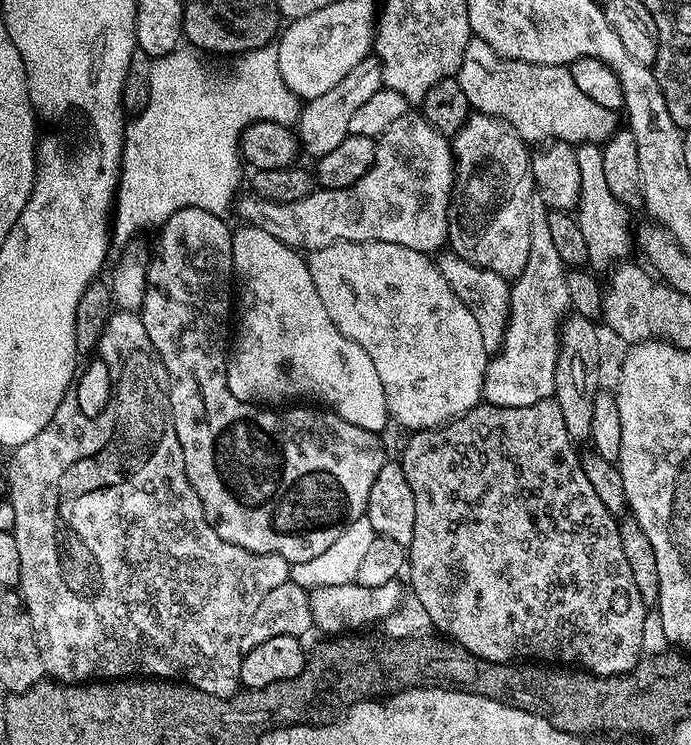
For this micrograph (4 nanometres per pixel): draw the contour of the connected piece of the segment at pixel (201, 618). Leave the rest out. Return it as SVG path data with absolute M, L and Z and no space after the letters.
M148 392L144 394L144 408L138 408L138 412L134 408L128 408L130 412L130 426L124 426L122 420L122 428L118 428L118 432L112 432L114 436L106 436L100 432L80 432L76 428L76 432L72 432L72 416L70 416L70 402L62 401L58 406L58 410L54 414L54 418L50 418L50 422L41 432L34 438L30 438L30 442L26 442L22 446L11 449L8 460L8 489L7 495L14 506L14 526L12 527L12 537L18 542L18 562L22 562L22 570L20 571L20 582L18 591L24 598L24 607L27 608L30 618L32 619L32 629L36 635L38 642L38 650L42 658L42 666L45 673L51 679L64 684L79 684L81 682L92 682L105 680L118 680L121 678L159 678L161 680L171 680L173 682L183 682L192 688L202 690L211 696L217 696L223 700L229 699L241 691L240 667L242 666L242 658L244 657L244 647L242 646L242 637L246 635L246 626L250 626L250 618L254 618L254 610L258 610L258 605L262 603L262 598L266 598L266 594L270 594L270 590L274 590L274 586L282 586L289 583L290 565L286 558L282 558L278 554L258 554L246 550L242 546L234 546L234 542L226 542L226 538L218 538L218 534L214 530L214 526L206 518L202 502L198 498L198 494L194 490L194 486L190 482L190 478L186 474L186 466L184 465L184 455L182 454L182 446L178 442L178 434L174 430L174 418L172 417L172 407L166 404L166 400L148 400L148 396L156 398L156 394Z

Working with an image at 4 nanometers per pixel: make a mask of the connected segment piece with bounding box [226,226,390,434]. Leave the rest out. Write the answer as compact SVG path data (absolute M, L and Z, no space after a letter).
M240 226L240 229L237 227L232 234L232 267L235 275L239 279L240 276L244 279L244 289L241 292L239 289L238 292L240 329L237 332L235 329L228 354L226 382L230 386L230 394L234 394L234 398L244 400L247 404L261 406L271 405L273 403L271 400L288 400L291 396L309 396L310 399L317 400L317 402L312 401L317 405L346 418L346 422L354 422L354 426L362 426L362 430L370 430L377 434L383 433L383 428L390 424L390 417L386 406L386 390L382 390L382 378L378 378L378 370L374 370L374 362L370 362L370 354L366 354L366 350L362 350L362 346L358 346L358 342L346 338L346 334L342 334L342 330L338 330L338 326L334 326L334 322L330 322L330 314L326 314L326 306L322 306L322 298L318 298L318 290L314 290L314 278L310 278L307 259L297 249L287 248L285 244L278 242L278 238L274 238L274 234L266 234L266 230Z

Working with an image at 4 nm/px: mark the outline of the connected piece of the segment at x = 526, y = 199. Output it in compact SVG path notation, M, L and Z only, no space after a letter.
M476 112L469 115L468 121L457 130L455 136L450 140L452 146L452 154L454 157L454 179L452 182L452 197L448 203L448 239L447 247L451 251L456 252L462 258L466 258L466 262L474 262L478 266L482 266L486 270L494 270L494 274L505 278L515 278L522 274L522 270L526 265L530 251L530 208L531 198L534 195L534 185L532 182L532 162L530 159L529 145L519 134L509 126L502 118L494 118L488 116L485 112Z

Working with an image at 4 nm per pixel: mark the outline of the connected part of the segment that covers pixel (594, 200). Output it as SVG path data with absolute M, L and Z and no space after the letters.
M581 144L576 148L578 175L582 182L582 190L574 209L574 215L586 242L588 264L593 269L608 270L621 263L627 257L624 255L628 251L633 251L634 236L630 228L628 232L628 216L625 205L619 204L614 198L614 194L610 194L610 186L606 183L606 174L602 167L603 153L603 147L598 144Z

